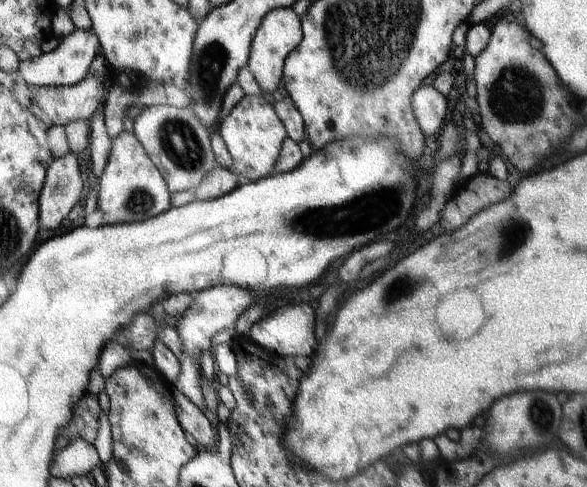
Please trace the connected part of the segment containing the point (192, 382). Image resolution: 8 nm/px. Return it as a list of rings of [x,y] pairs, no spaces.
[[[235,285],[216,286],[207,290],[192,291],[188,293],[192,296],[192,303],[180,318],[180,323],[176,323],[176,329],[182,340],[183,353],[178,357],[181,372],[177,380],[172,383],[178,388],[200,411],[206,411],[207,405],[201,388],[201,379],[197,369],[200,368],[200,355],[202,349],[210,351],[210,339],[212,335],[226,329],[234,328],[236,319],[246,311],[254,299],[252,290],[244,289]]]

